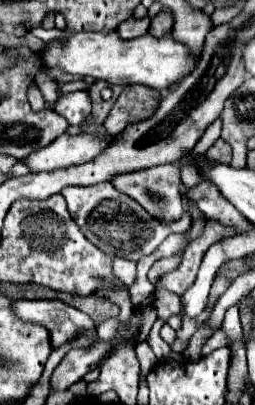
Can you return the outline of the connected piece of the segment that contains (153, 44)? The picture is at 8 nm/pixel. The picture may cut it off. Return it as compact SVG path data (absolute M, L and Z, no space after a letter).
M116 32L72 34L68 40L54 40L46 44L46 50L42 54L42 60L48 68L60 66L68 74L92 76L96 80L106 80L110 84L144 84L160 92L168 90L170 86L186 78L186 74L190 74L190 70L194 70L194 66L198 64L198 58L200 52L194 54L172 34L164 34L162 38L144 34L132 40L124 40Z

